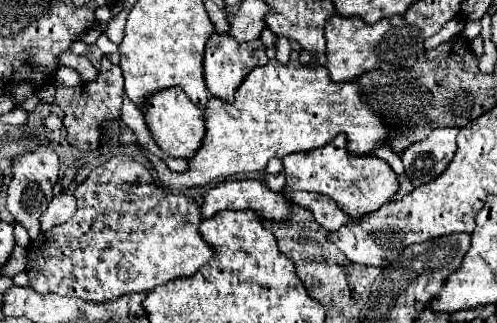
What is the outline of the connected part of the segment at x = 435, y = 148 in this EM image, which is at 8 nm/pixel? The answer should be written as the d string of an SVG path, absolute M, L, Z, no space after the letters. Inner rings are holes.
M434 128L428 138L414 142L402 152L402 162L414 186L440 176L456 152L458 128Z

